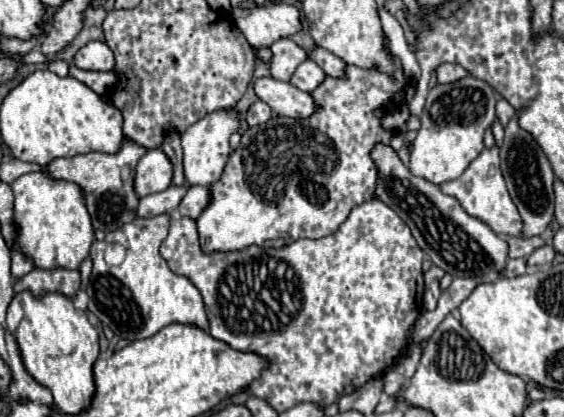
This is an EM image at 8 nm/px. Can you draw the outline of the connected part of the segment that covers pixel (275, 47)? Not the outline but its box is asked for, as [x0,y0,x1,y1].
[269,38,307,82]

